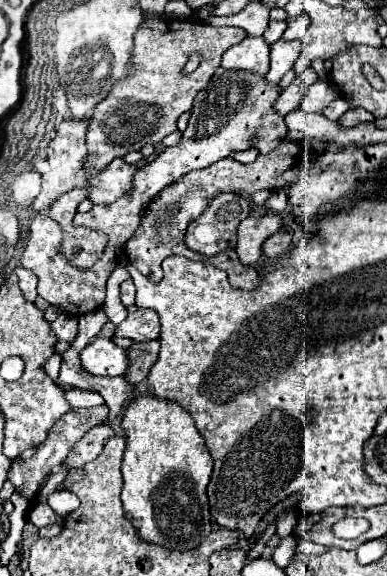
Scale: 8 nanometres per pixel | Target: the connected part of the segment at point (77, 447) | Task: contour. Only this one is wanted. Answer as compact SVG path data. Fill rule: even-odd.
M99 425L93 427L91 431L87 431L69 451L67 459L63 461L63 467L67 467L67 471L77 469L81 465L85 465L87 461L95 459L101 451L103 451L103 443L107 437L113 437L113 429L109 425Z

